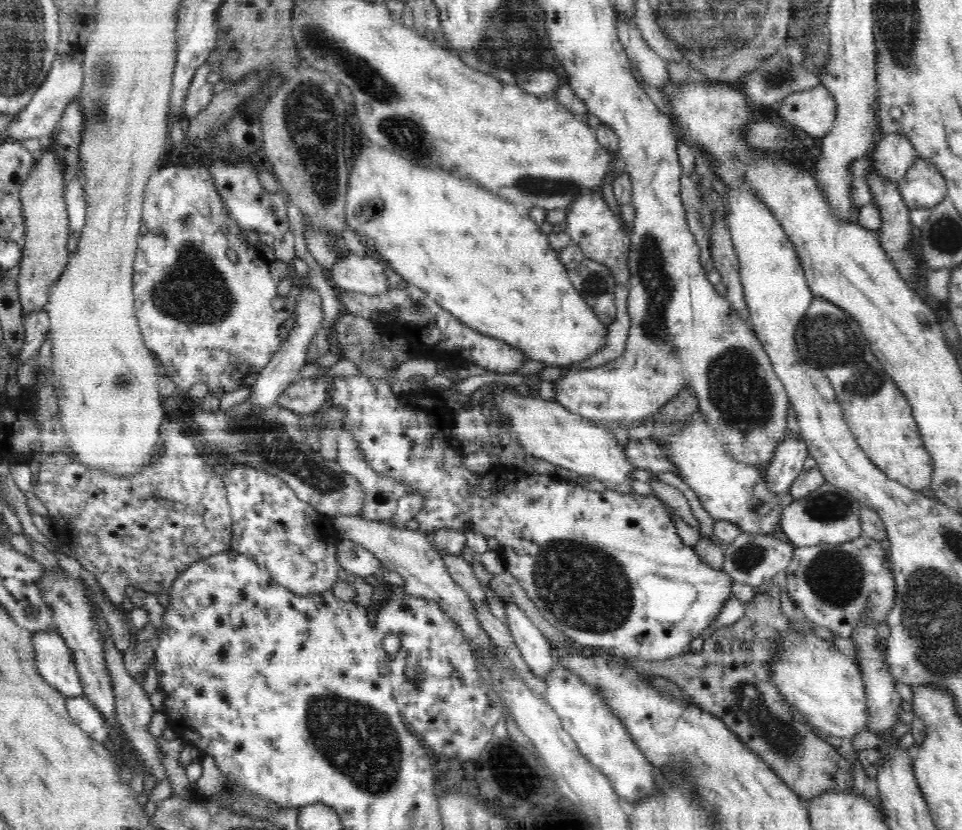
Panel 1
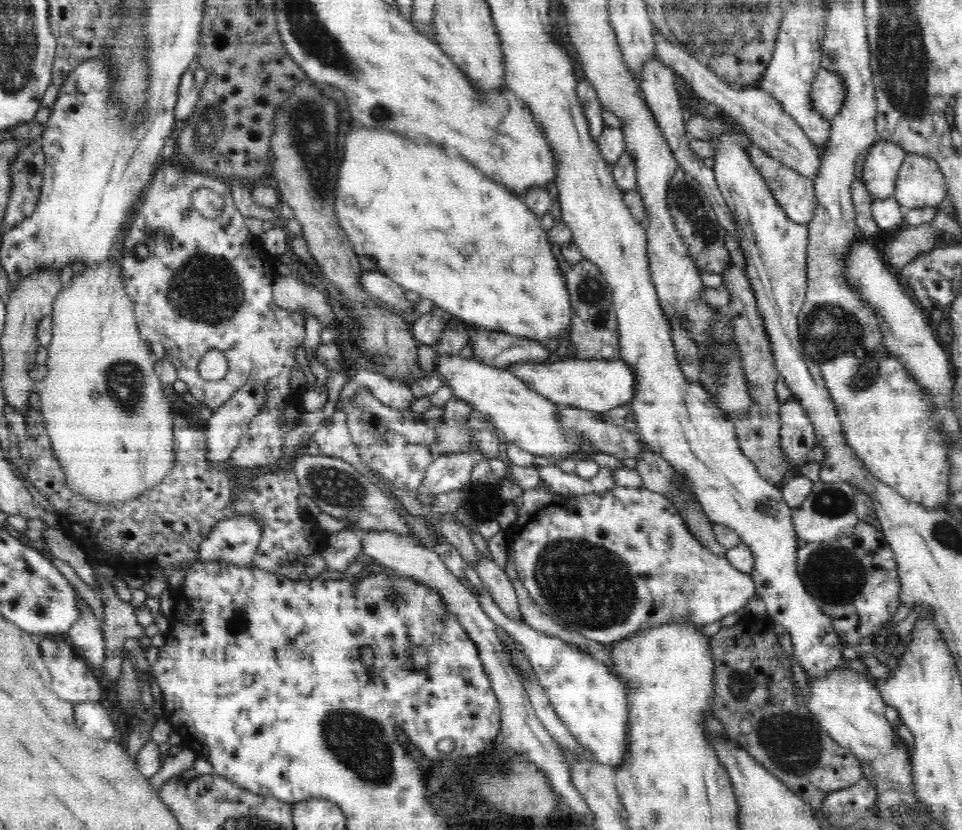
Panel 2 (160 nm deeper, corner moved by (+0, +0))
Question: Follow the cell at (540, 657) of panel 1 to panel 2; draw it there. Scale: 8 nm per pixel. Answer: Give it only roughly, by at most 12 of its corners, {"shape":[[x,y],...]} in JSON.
{"shape":[[477,555],[473,566],[508,617],[524,621],[516,591],[504,569]]}

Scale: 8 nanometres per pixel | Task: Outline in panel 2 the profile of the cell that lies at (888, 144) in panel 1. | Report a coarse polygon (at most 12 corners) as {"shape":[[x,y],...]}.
{"shape":[[878,140],[858,181],[872,202],[893,197],[908,152]]}

